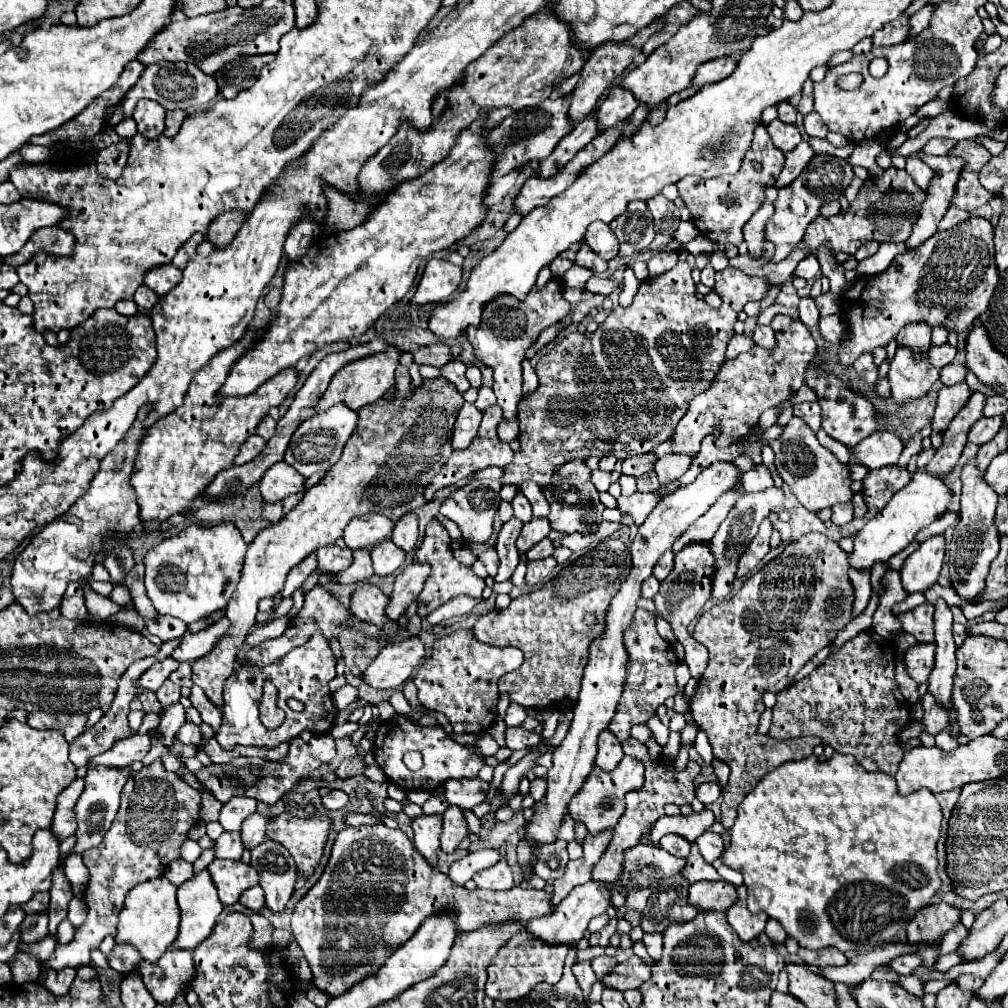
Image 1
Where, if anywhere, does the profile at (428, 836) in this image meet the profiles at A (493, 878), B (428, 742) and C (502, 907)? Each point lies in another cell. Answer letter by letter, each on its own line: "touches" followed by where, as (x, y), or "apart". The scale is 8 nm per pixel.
A: apart
B: apart
C: touches (422, 856)

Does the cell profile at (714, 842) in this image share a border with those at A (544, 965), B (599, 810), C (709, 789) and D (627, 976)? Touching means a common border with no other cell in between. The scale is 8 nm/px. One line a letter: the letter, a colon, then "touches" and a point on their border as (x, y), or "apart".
A: apart
B: apart
C: apart
D: apart

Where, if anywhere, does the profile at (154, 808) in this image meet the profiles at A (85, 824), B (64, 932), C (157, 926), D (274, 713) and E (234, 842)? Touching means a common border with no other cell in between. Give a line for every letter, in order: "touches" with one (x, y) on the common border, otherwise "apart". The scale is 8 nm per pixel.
A: touches (113, 819)
B: touches (70, 940)
C: touches (125, 899)
D: apart
E: apart

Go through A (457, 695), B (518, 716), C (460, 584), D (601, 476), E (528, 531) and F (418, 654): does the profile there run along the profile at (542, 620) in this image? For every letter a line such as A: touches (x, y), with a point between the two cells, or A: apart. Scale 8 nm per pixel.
A: touches (500, 645)
B: touches (519, 704)
C: apart
D: apart
E: apart
F: apart

